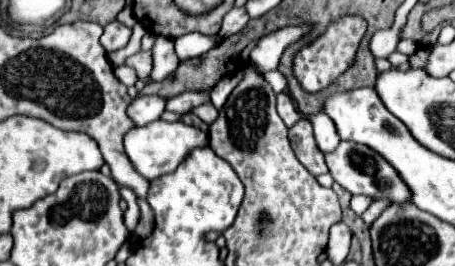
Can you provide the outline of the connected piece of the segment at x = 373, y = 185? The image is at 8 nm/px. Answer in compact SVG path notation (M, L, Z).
M341 141L335 151L325 153L325 163L335 183L339 183L343 189L347 189L353 195L369 195L373 199L387 197L395 203L407 203L411 199L407 185L401 181L395 169L381 155L377 155L373 149L365 145L357 145L353 141Z

